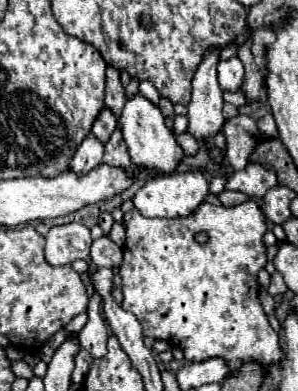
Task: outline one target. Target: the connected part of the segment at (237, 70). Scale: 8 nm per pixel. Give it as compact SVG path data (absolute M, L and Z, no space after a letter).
M238 56L218 62L218 82L220 82L222 90L236 92L236 90L240 90L242 80L244 80L244 66L238 60Z

